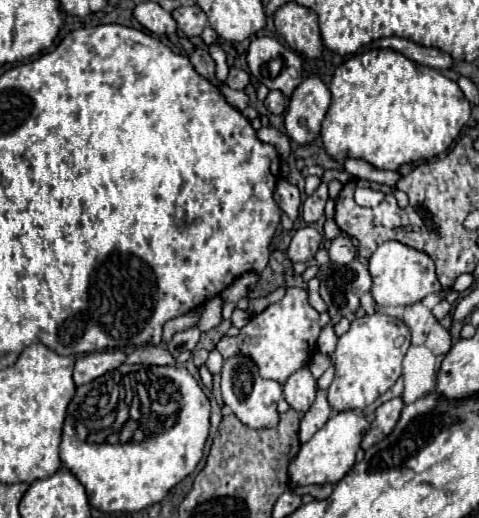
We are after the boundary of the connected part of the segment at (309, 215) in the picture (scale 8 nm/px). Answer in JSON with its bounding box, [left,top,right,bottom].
[301,183,329,223]

